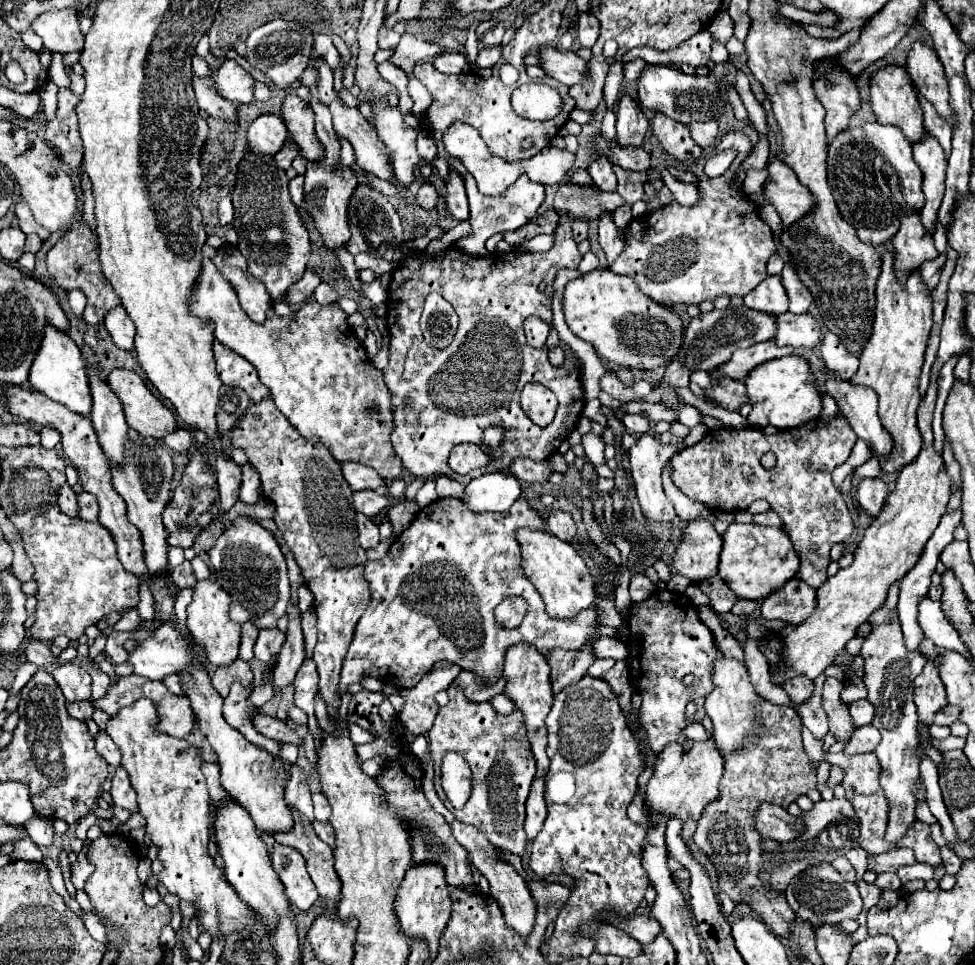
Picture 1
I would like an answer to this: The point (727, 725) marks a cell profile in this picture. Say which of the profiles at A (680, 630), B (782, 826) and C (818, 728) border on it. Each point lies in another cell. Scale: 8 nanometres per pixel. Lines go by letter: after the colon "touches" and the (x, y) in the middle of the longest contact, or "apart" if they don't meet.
A: touches (713, 687)
B: touches (757, 811)
C: touches (799, 716)

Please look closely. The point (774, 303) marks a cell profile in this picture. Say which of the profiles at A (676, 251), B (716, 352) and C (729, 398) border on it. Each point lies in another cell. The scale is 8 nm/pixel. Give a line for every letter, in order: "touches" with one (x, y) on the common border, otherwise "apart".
A: touches (756, 286)
B: touches (759, 311)
C: apart

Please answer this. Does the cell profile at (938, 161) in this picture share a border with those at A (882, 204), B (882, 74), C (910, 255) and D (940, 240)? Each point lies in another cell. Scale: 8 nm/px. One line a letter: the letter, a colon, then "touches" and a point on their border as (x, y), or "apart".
A: touches (921, 172)
B: touches (921, 139)
C: touches (922, 223)
D: touches (935, 225)

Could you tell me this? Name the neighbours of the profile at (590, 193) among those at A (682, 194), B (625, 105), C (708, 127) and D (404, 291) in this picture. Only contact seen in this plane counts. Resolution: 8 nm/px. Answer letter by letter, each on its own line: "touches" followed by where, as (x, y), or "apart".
A: apart
B: apart
C: apart
D: touches (570, 213)

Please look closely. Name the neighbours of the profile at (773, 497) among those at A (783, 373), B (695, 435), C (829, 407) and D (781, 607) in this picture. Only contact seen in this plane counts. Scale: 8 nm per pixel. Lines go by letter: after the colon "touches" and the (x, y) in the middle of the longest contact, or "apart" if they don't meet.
A: touches (799, 425)
B: touches (696, 442)
C: touches (827, 419)
D: touches (806, 582)

